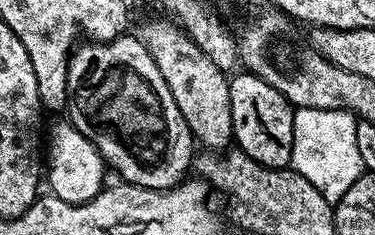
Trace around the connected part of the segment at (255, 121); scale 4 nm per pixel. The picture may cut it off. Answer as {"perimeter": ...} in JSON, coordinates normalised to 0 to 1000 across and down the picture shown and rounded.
{"perimeter":[[[659,302],[632,306],[629,319],[608,349],[627,613],[691,702],[715,719],[771,715],[784,609],[784,451],[741,387],[731,387],[709,336],[688,336],[688,319]]]}

